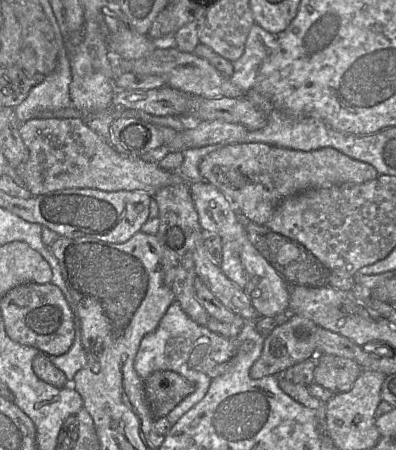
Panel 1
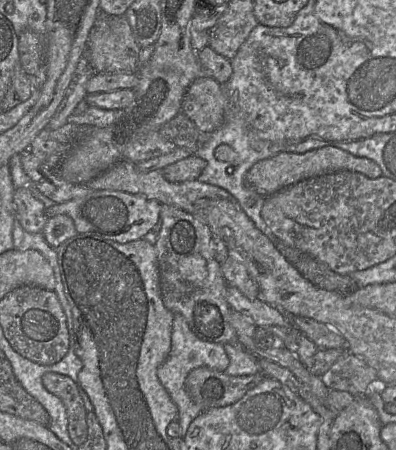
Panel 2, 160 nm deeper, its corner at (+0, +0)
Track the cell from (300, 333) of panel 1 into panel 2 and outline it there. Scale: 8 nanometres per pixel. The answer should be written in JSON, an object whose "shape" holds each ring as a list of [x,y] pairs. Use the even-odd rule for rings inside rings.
{"shape":[[[199,367],[187,375],[185,389],[201,411],[206,411],[234,404],[264,378],[262,372],[248,376],[230,376],[207,367]]]}

